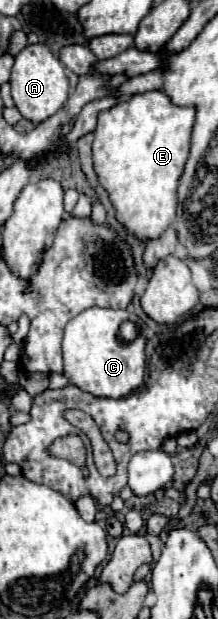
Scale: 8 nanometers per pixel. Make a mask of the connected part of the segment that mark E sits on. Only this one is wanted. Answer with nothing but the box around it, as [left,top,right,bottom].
[93,91,195,241]

